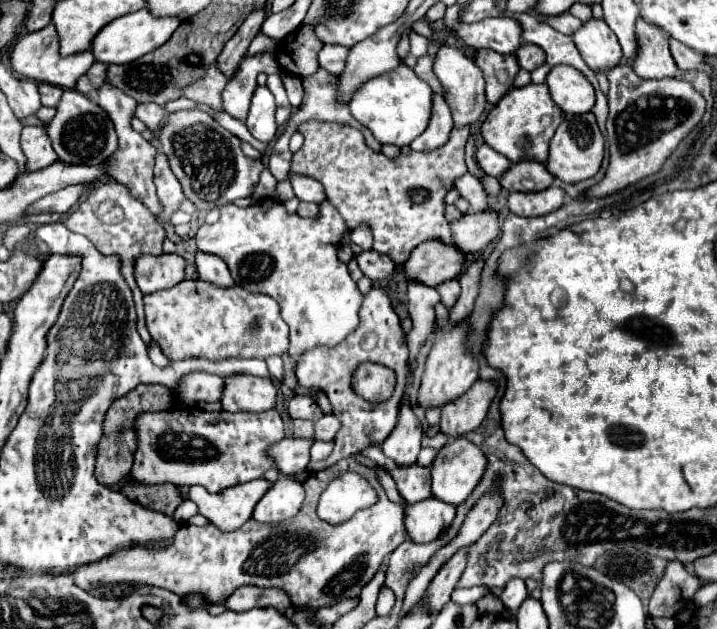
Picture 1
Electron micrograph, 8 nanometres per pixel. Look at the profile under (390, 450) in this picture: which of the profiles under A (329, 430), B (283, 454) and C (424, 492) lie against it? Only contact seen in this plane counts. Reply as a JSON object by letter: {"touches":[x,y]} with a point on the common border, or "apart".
{"A":"apart","B":"apart","C":{"touches":[393,459]}}

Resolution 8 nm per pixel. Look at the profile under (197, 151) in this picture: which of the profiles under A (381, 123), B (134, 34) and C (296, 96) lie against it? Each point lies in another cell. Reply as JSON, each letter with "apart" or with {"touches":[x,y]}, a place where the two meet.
{"A":"apart","B":"apart","C":"apart"}

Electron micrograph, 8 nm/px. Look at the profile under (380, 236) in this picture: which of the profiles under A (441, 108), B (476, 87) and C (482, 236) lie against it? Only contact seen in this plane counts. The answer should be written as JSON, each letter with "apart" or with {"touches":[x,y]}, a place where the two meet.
{"A":{"touches":[433,147]},"B":{"touches":[462,126]},"C":{"touches":[451,232]}}

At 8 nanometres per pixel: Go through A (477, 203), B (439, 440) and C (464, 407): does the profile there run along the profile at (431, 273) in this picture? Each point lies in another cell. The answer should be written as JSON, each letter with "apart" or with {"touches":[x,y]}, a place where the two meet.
{"A":"apart","B":"apart","C":"apart"}

